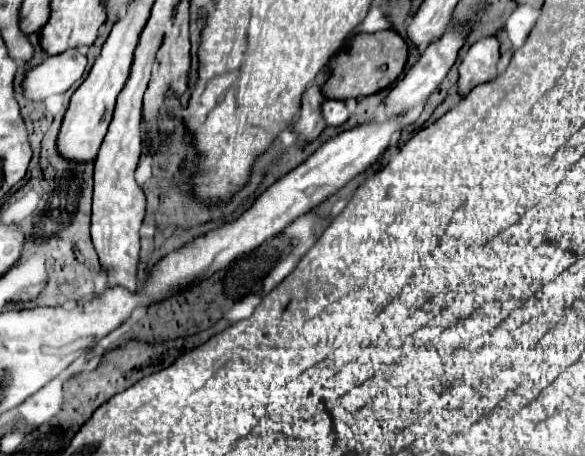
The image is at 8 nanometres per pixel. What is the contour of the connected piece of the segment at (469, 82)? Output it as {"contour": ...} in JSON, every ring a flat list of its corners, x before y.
{"contour":[[486,38,478,40,462,58,460,78,458,78,458,96,466,98,466,94,476,88,476,84,492,82,496,78,498,64,498,40]]}

